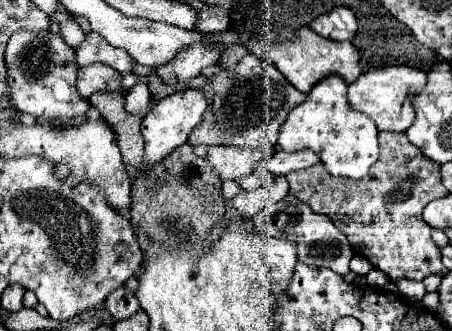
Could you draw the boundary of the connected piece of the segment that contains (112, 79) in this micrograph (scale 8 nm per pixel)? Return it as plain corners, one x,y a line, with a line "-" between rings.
91,64
79,70
77,90
89,98
93,92
117,92
121,90
121,74
107,64

